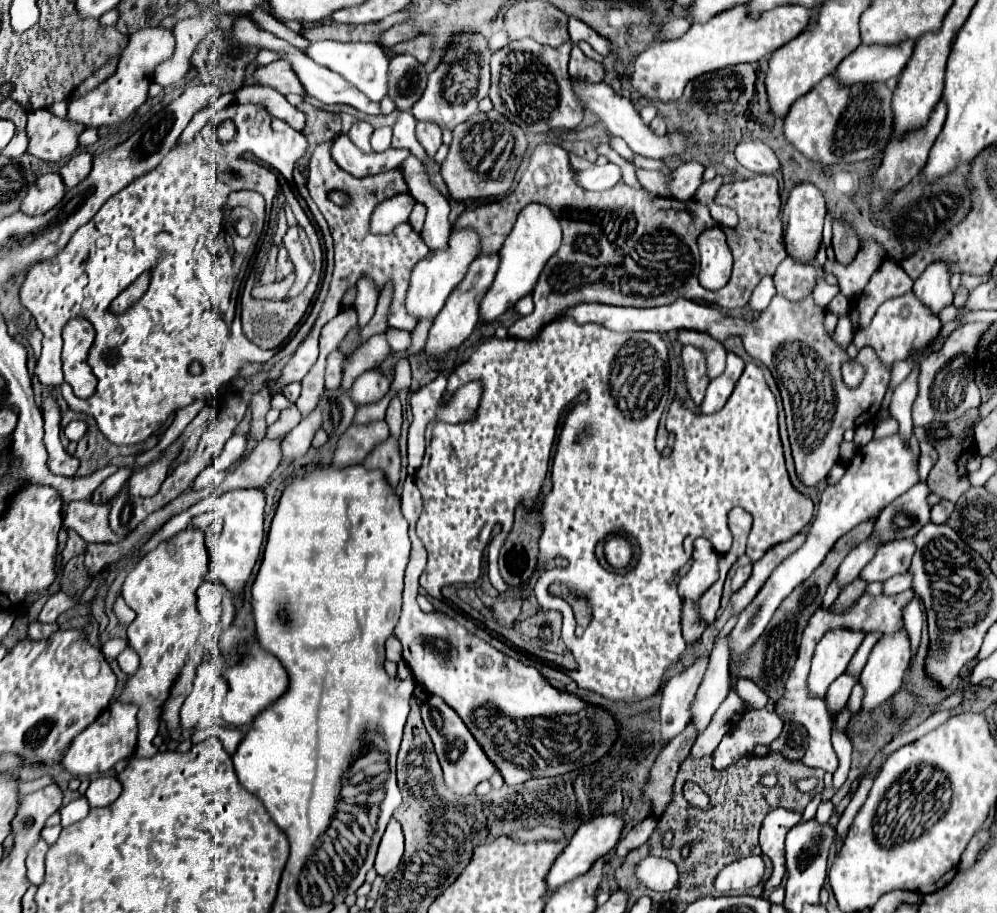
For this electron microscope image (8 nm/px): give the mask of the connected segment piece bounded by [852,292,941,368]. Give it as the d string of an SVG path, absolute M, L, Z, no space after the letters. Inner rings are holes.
M909 292L905 296L883 302L879 306L875 318L871 320L871 324L865 330L857 330L852 343L858 350L864 346L873 346L877 356L885 364L885 368L891 368L893 362L897 362L897 360L907 360L909 356L921 354L931 344L931 340L937 338L939 330L941 330L939 316L929 314L929 310L925 310L925 306L921 306L921 302L915 298L915 294Z

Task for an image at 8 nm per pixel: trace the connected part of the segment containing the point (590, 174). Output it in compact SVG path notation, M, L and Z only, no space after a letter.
M609 162L605 166L593 166L589 170L579 170L577 178L587 190L595 190L595 192L609 190L609 188L613 188L615 184L619 184L623 180L621 168L613 162Z

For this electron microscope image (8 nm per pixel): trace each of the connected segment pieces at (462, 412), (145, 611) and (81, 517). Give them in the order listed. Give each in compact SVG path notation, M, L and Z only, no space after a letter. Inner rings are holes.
M441 374L441 376L437 376L431 384L419 388L419 390L413 392L413 396L411 396L411 410L413 410L413 422L411 422L411 426L409 426L409 468L411 468L411 472L417 470L417 468L421 466L421 462L423 462L423 456L425 456L425 428L427 428L427 424L429 424L429 422L435 422L435 420L443 420L443 422L469 420L469 418L473 416L473 410L477 408L479 398L481 398L480 381L470 382L462 386L449 400L443 400L445 386L447 386L447 378Z
M187 526L177 536L161 542L153 552L149 552L145 558L141 558L135 564L135 568L129 572L129 576L125 578L121 594L123 594L125 602L127 602L127 606L131 606L137 612L137 618L127 628L129 646L133 646L133 650L139 654L141 664L139 664L139 670L135 672L135 676L127 682L125 692L121 694L119 700L135 702L139 706L139 710L141 710L141 714L139 714L141 730L139 730L137 756L155 756L157 754L157 748L153 746L153 738L155 738L157 728L159 728L157 720L161 716L161 706L167 700L169 688L171 688L173 680L177 678L181 666L185 664L191 646L197 642L197 638L201 634L201 628L203 628L201 620L199 620L199 614L197 614L197 594L195 594L195 590L205 580L207 566L209 566L209 554L207 554L207 548L205 548L203 530Z
M73 500L69 504L63 506L63 526L65 528L73 528L85 542L119 542L121 538L117 538L111 530L109 530L109 506L107 504L95 504L93 500Z

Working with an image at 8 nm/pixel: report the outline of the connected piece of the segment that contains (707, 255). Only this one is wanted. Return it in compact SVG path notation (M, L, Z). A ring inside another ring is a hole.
M709 228L697 238L700 252L699 282L705 288L722 288L731 276L731 250L723 230Z

